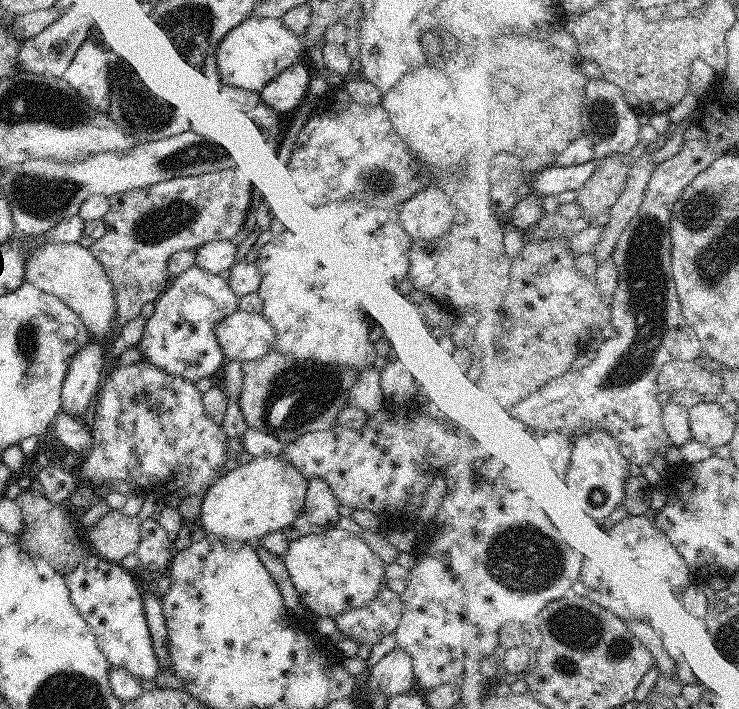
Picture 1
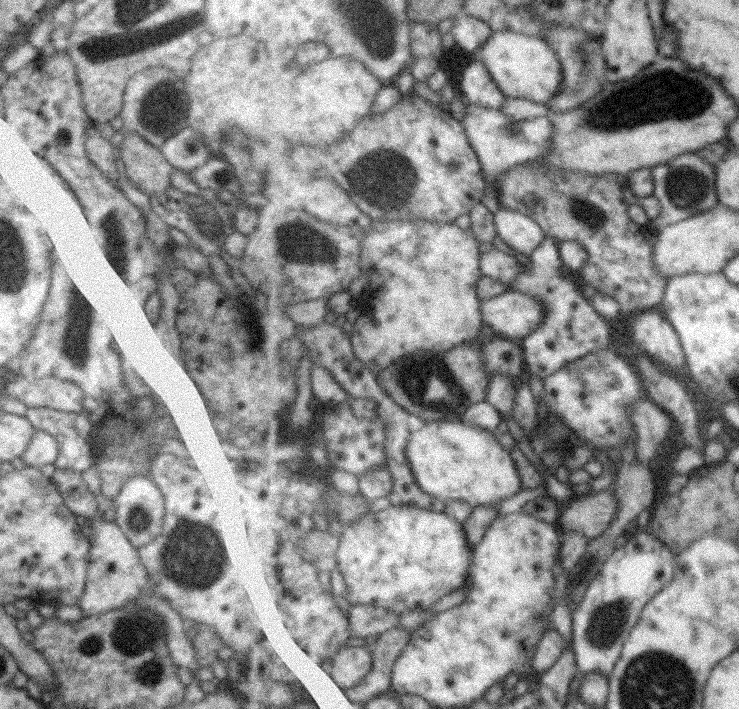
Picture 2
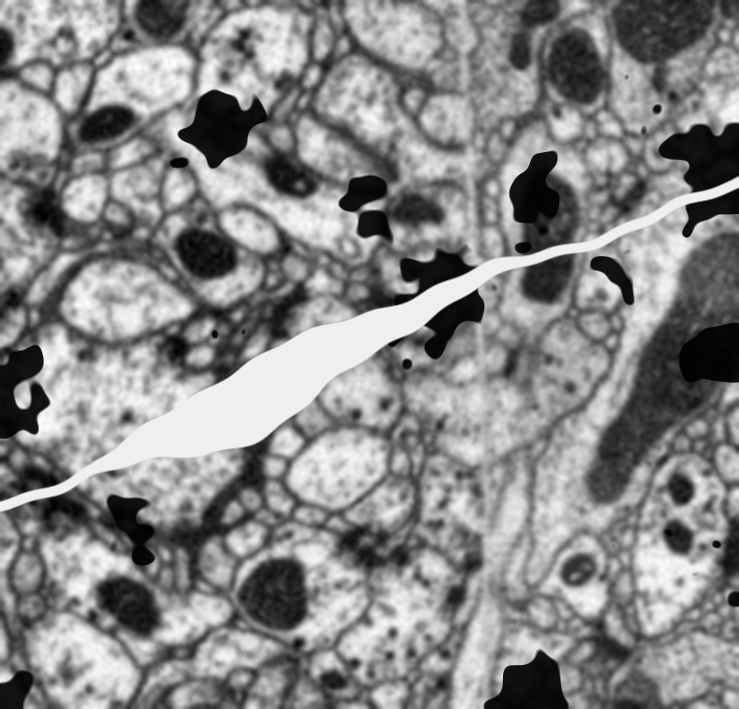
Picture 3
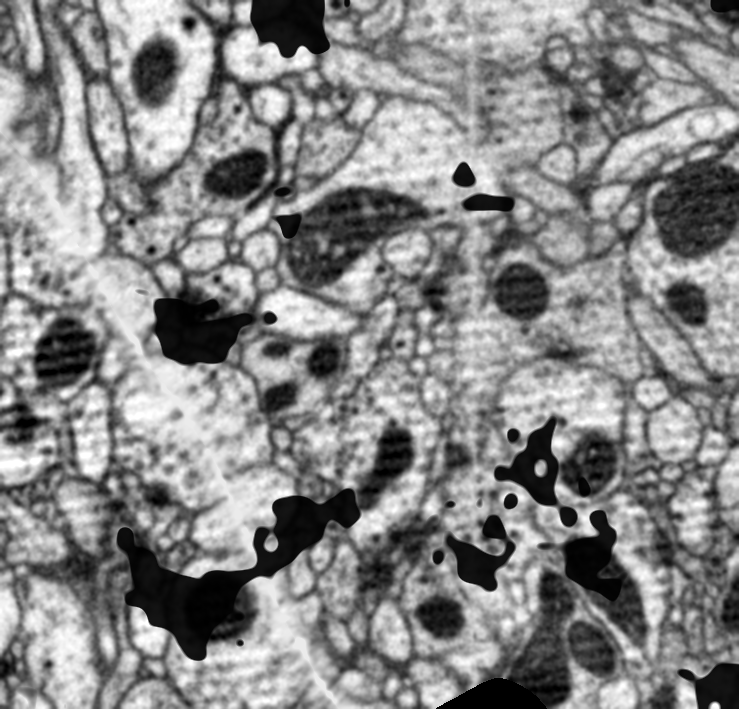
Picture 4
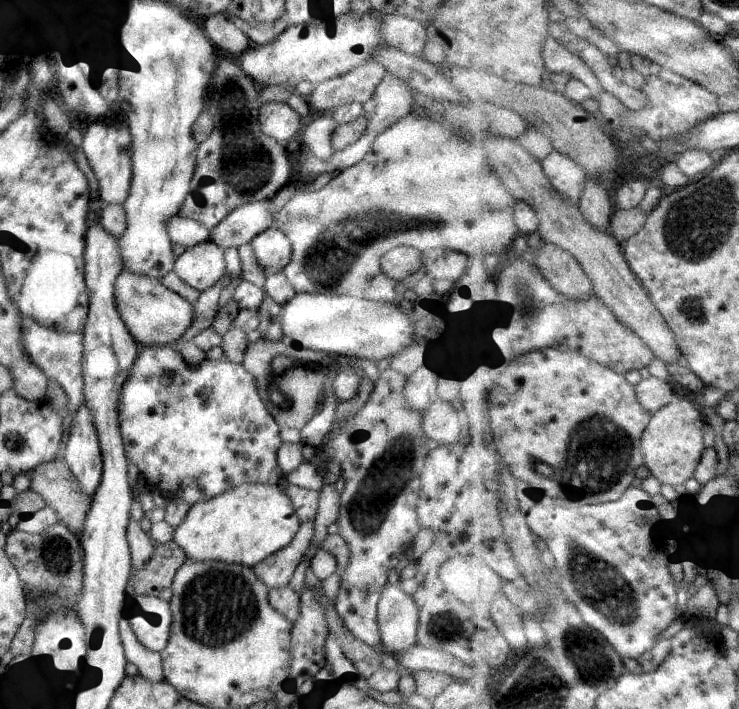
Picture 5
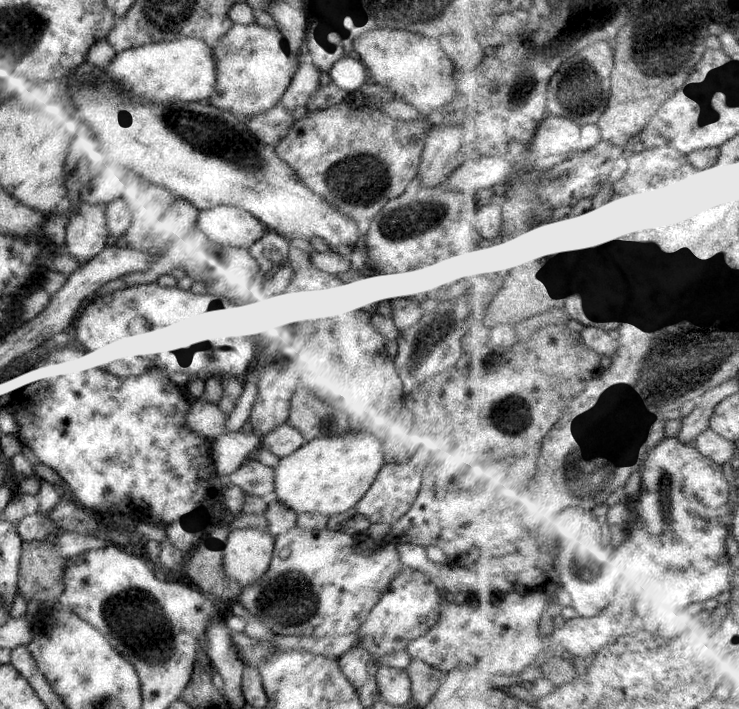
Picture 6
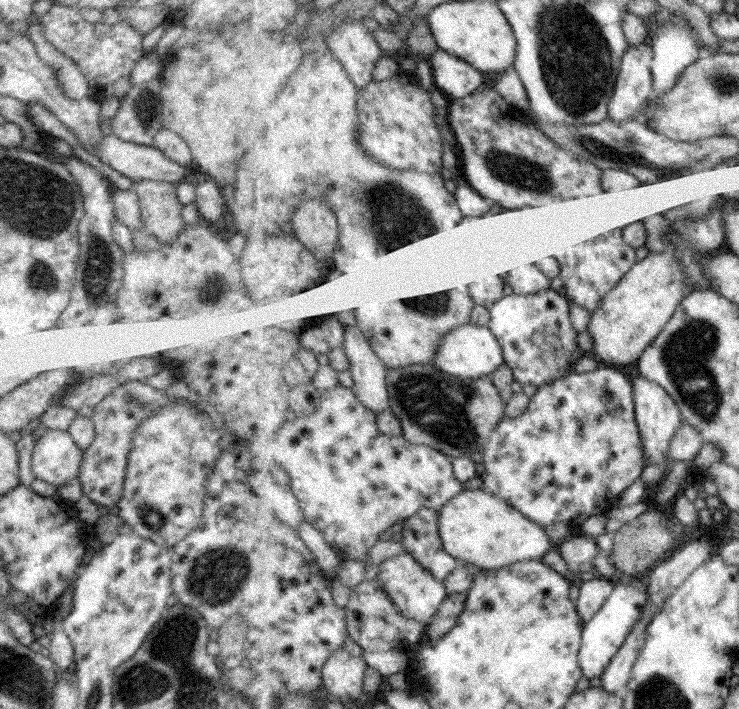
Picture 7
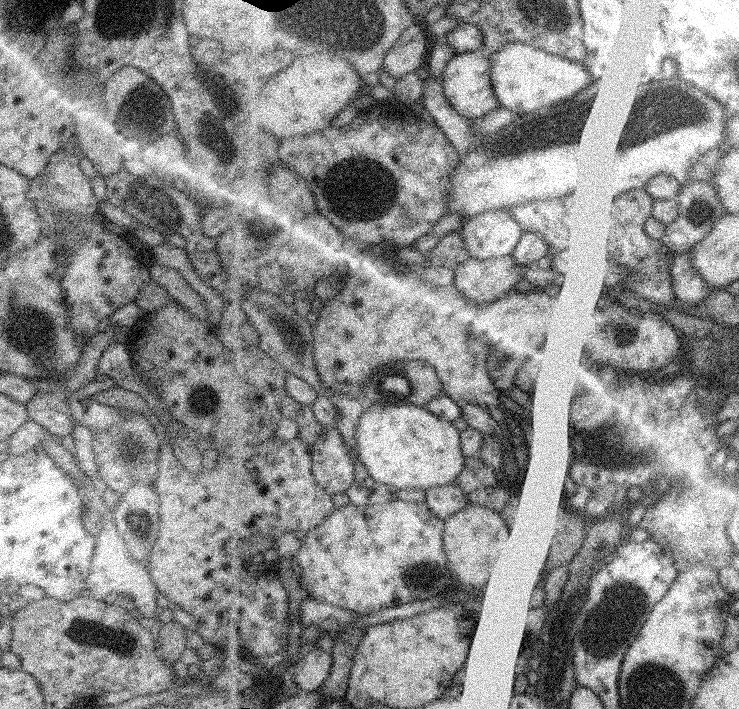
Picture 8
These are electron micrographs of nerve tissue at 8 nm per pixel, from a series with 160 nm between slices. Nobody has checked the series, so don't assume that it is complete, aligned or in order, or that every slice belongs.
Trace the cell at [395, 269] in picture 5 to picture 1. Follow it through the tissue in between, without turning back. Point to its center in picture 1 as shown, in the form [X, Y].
[428, 214]

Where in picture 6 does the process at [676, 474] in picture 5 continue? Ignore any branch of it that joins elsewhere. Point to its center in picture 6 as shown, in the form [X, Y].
[735, 418]

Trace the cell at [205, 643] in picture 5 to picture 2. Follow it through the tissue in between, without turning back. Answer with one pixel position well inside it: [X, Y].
[453, 661]

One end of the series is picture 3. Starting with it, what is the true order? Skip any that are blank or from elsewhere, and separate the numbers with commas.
3, 6, 8, 2, 1, 7, 4, 5

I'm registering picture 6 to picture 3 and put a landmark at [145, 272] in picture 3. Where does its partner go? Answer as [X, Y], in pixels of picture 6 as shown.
[157, 287]

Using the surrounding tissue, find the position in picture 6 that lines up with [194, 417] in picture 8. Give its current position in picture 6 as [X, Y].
[523, 432]

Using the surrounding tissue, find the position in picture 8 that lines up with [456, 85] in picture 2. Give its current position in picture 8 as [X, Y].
[439, 91]

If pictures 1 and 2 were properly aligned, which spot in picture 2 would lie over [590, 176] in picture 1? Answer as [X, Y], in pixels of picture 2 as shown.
[169, 175]

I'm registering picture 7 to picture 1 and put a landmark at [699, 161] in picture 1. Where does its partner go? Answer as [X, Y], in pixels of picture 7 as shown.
[44, 153]

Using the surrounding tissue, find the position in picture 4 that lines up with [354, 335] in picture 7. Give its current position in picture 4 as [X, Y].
[384, 311]

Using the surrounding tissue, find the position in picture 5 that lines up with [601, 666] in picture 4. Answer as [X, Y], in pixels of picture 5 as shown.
[605, 673]

